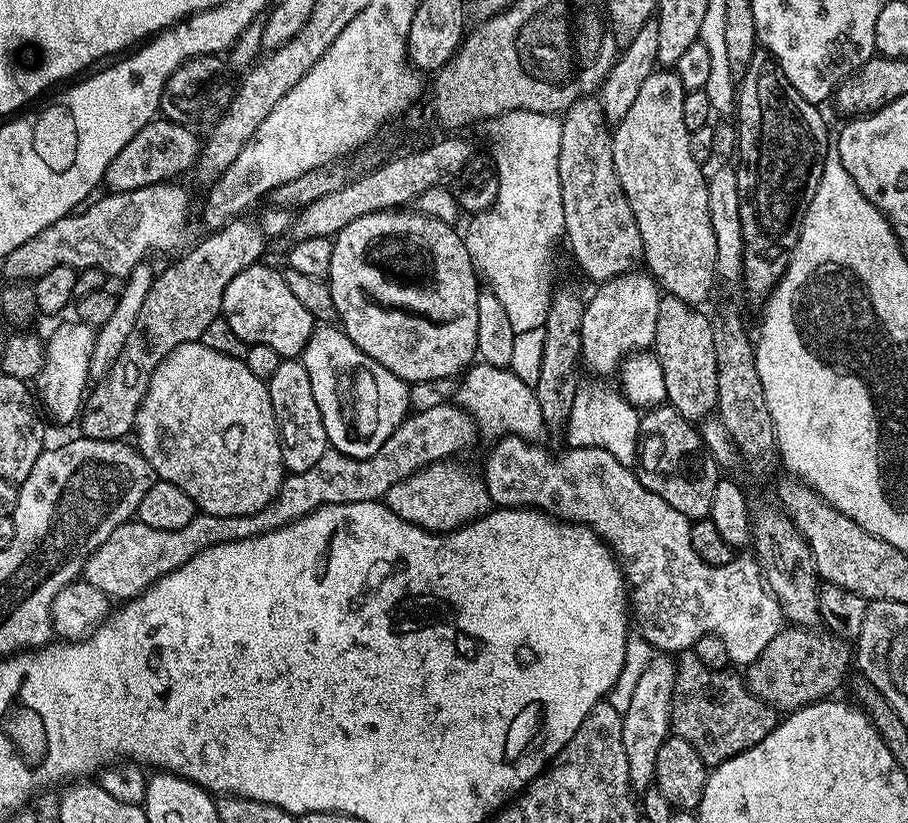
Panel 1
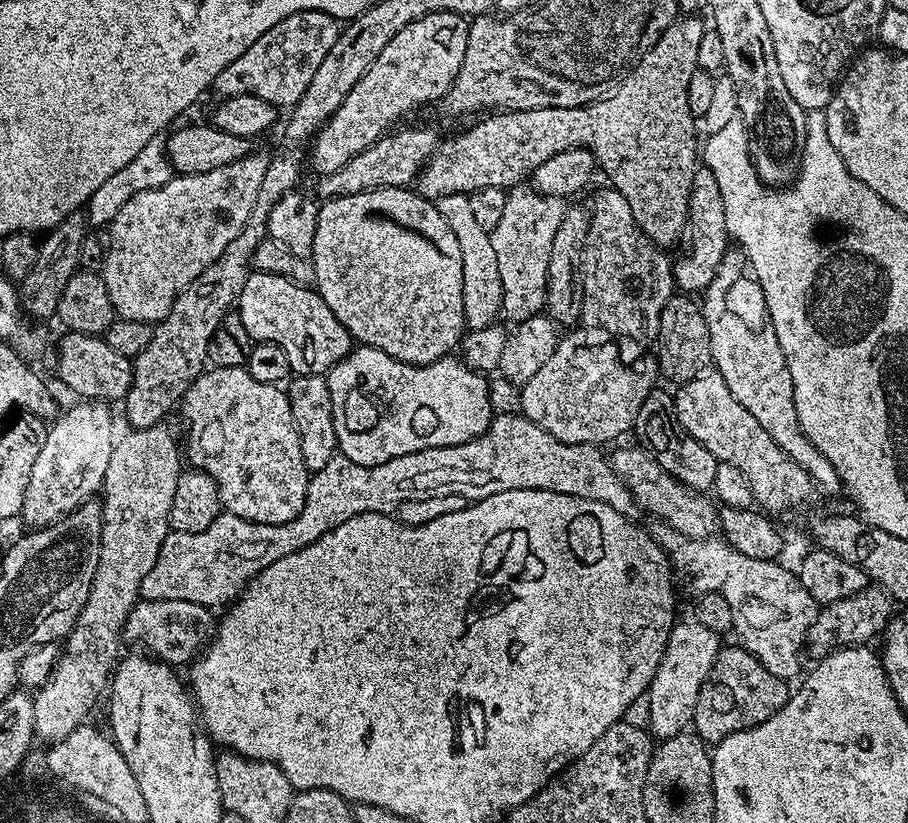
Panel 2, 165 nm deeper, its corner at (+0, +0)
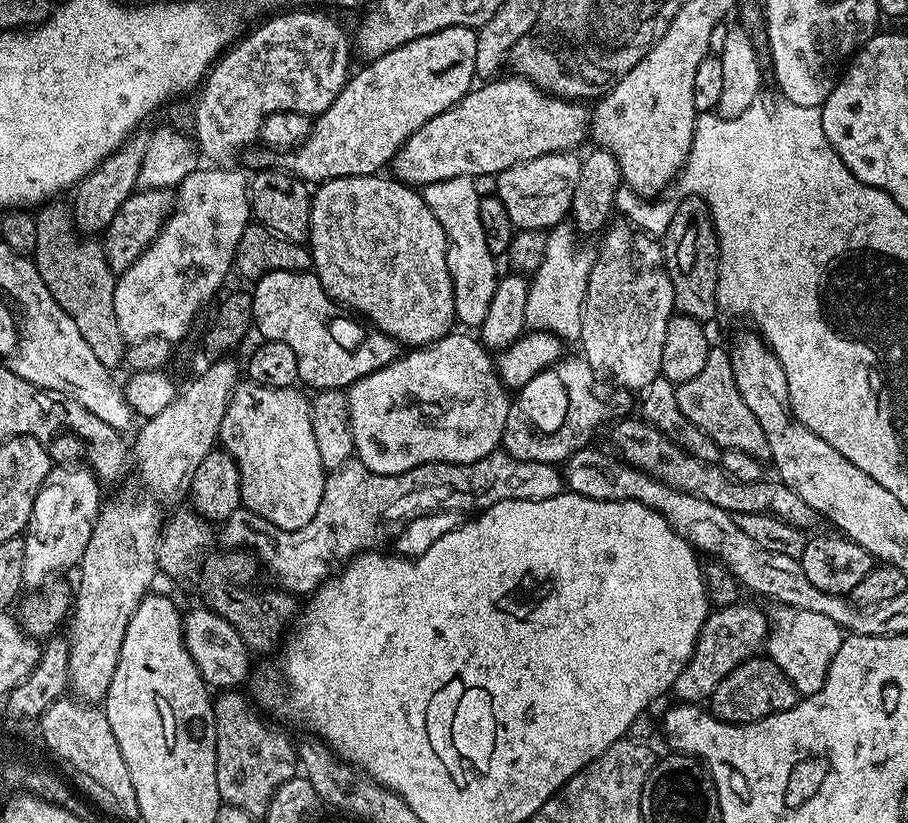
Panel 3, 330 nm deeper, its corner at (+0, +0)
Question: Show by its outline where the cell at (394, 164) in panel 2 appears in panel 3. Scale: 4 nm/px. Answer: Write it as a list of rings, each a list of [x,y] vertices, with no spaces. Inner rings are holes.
[[[513,74],[509,80],[500,79],[492,78],[481,83],[484,84],[481,88],[480,85],[473,87],[453,108],[422,125],[391,159],[390,168],[396,171],[393,172],[395,179],[409,186],[423,186],[459,176],[495,178],[515,164],[530,162],[546,154],[579,149],[584,136],[586,140],[590,132],[590,112],[583,108],[583,103],[544,92],[519,74]]]

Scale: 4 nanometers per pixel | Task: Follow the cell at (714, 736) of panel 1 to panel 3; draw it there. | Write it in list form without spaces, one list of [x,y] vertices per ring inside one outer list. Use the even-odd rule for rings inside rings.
[[[753,658],[737,665],[713,690],[710,697],[710,711],[720,720],[730,724],[754,724],[762,718],[785,712],[798,703],[798,693],[792,680],[771,658]],[[712,704],[712,705],[711,705]]]

